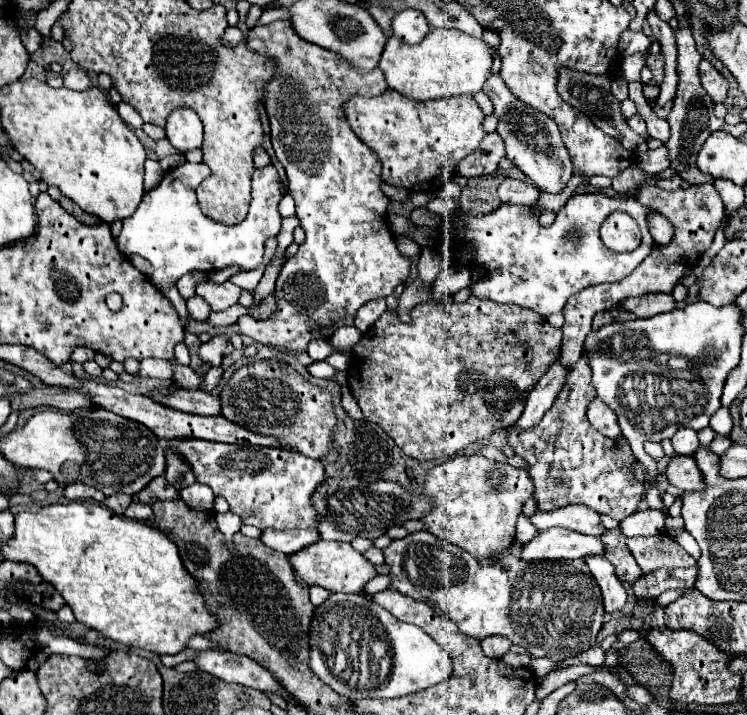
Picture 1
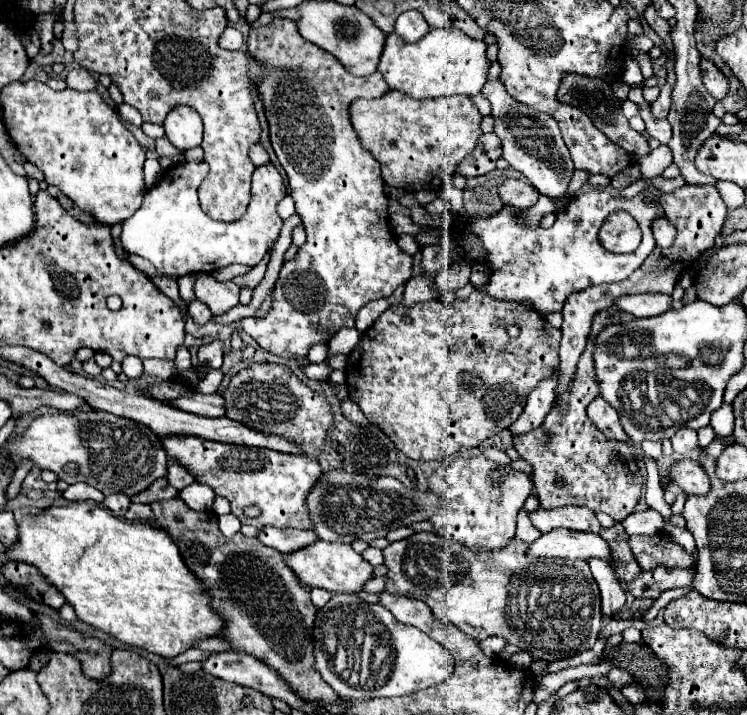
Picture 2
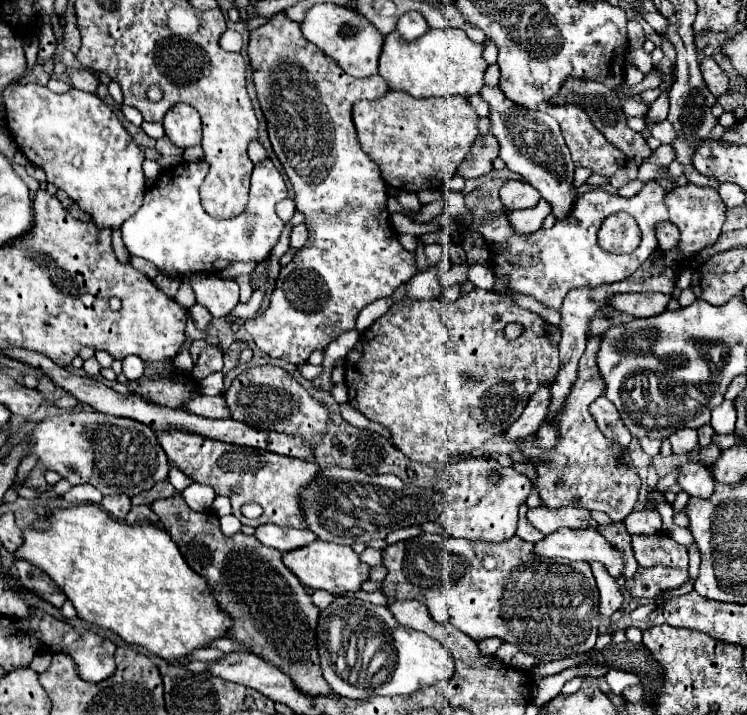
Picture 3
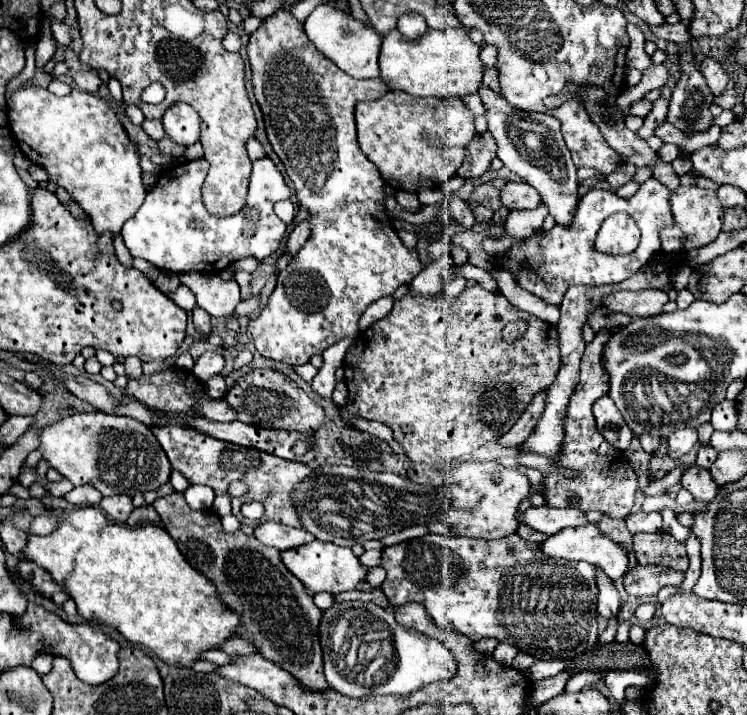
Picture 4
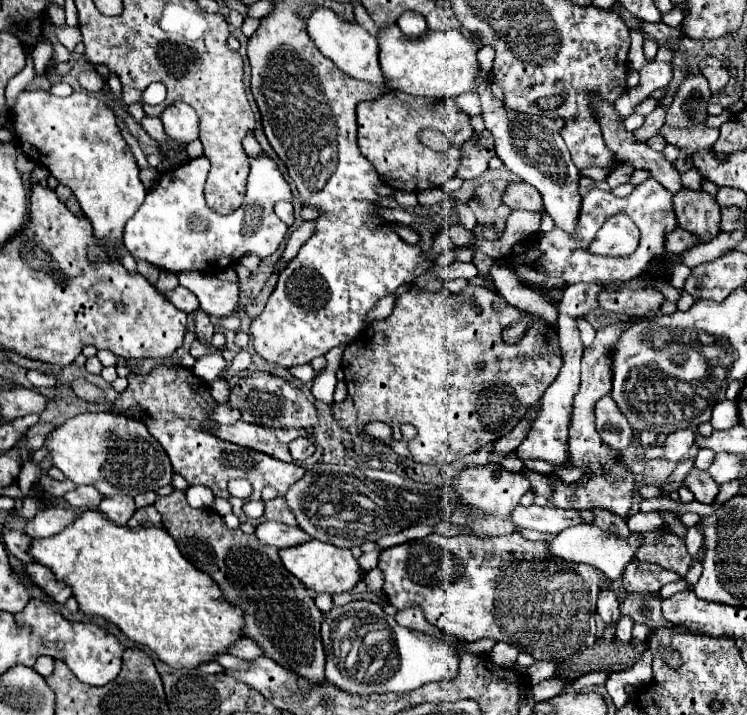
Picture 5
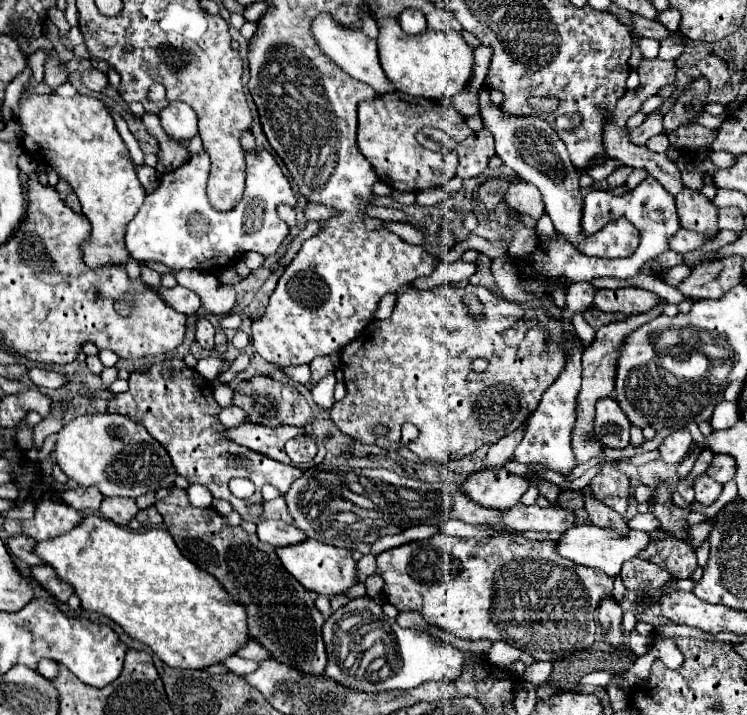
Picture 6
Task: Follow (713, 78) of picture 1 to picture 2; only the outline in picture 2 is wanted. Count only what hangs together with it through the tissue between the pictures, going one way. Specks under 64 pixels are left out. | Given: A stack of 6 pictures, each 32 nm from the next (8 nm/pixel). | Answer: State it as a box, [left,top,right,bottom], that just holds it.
[700,58,728,100]

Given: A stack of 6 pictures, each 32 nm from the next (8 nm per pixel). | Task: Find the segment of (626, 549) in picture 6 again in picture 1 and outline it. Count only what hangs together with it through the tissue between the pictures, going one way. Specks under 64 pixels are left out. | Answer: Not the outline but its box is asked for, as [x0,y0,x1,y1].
[522,528,606,560]

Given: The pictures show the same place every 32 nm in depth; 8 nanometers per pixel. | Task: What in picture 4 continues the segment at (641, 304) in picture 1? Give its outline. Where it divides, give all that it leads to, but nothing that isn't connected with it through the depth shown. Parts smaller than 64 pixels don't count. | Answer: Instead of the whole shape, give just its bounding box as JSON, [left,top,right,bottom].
[604,292,668,318]

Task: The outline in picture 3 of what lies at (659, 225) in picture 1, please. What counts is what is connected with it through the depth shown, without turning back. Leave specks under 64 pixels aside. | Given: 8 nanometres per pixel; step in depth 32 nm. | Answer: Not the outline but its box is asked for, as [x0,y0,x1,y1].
[656,222,680,250]

